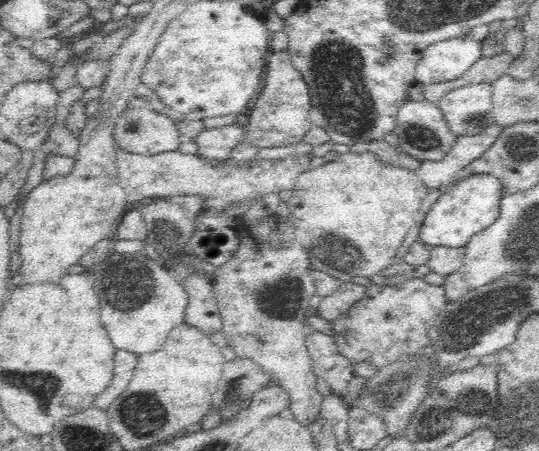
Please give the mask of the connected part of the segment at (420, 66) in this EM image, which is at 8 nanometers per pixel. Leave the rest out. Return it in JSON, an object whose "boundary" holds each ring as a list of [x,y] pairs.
{"boundary":[[[469,33],[427,47],[417,63],[415,79],[422,86],[453,81],[482,57],[482,43]]]}

